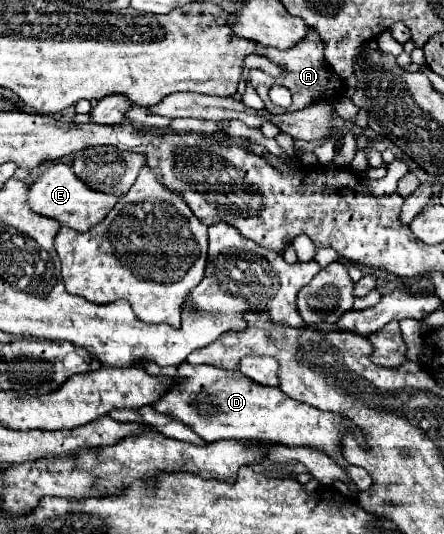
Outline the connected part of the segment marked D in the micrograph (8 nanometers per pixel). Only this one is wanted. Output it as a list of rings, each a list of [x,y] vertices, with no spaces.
[[[145,359],[137,361],[135,365],[145,369],[149,375],[173,379],[173,385],[165,391],[165,395],[153,401],[151,407],[163,415],[171,415],[173,419],[181,421],[207,443],[219,439],[263,439],[279,441],[287,447],[309,445],[341,465],[359,491],[366,491],[372,485],[372,478],[367,471],[361,467],[351,467],[343,459],[343,453],[339,449],[339,441],[343,439],[347,427],[351,433],[359,435],[359,431],[353,429],[345,417],[323,413],[307,403],[291,401],[281,389],[257,385],[239,371],[223,371],[213,365],[191,365],[187,361],[175,367],[159,367],[155,361]]]

